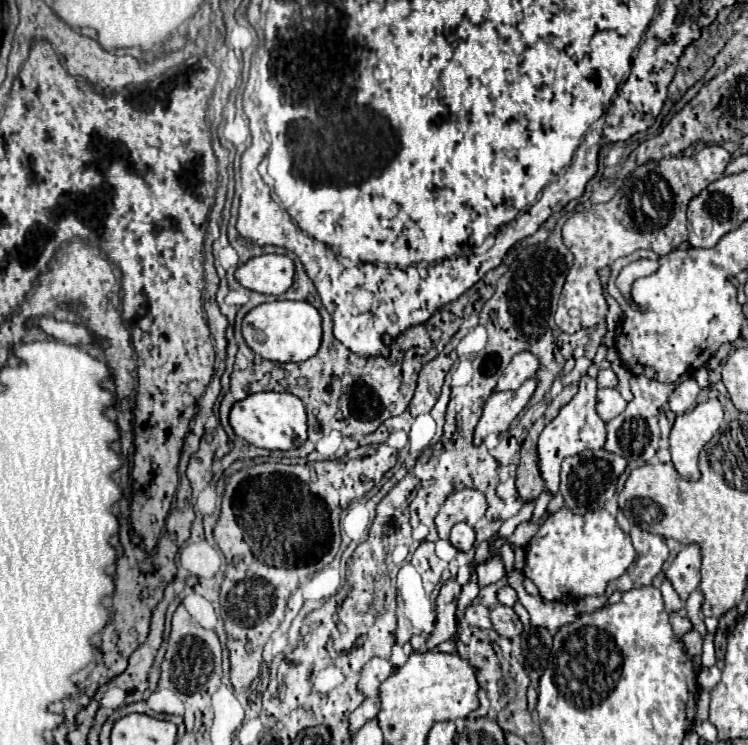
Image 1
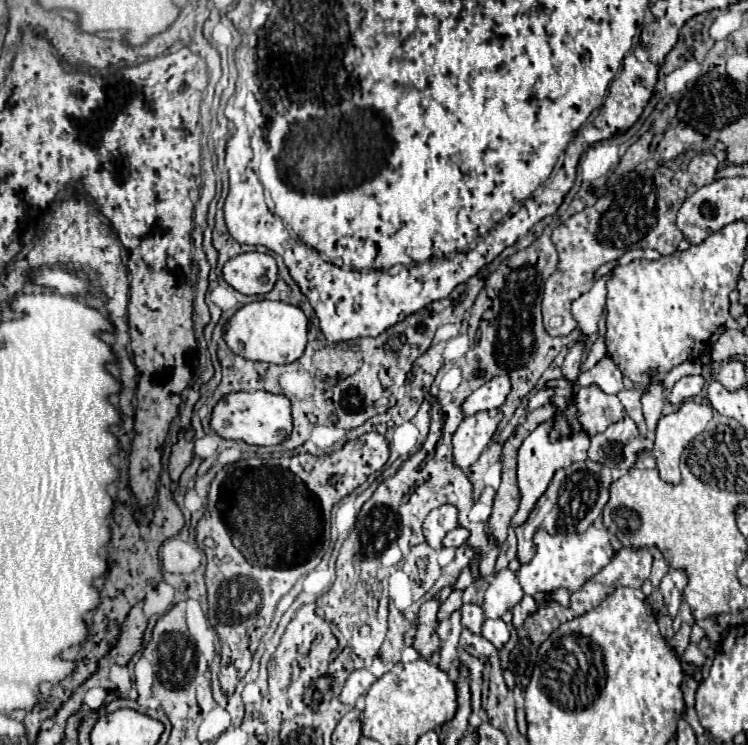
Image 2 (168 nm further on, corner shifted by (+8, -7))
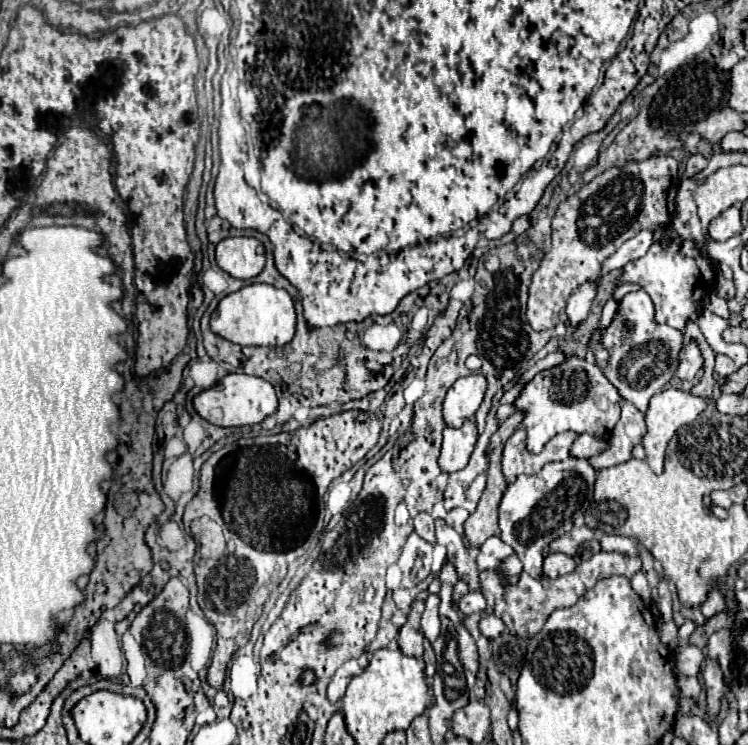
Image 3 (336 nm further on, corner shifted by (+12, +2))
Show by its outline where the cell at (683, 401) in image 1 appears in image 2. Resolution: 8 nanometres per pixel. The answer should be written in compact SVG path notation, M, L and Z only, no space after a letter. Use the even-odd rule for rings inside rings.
M682 377L682 379L672 387L672 391L666 395L666 399L668 399L672 405L682 405L684 401L694 399L696 395L700 395L702 387L704 387L704 379L702 379L702 377Z

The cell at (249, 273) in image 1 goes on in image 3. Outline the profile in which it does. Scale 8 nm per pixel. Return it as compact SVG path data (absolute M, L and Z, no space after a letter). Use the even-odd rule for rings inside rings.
M224 238L216 246L216 264L234 278L250 280L258 276L264 268L264 262L264 246L256 238Z

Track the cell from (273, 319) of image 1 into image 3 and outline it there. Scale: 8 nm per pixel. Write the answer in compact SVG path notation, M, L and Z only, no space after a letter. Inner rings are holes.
M248 284L232 294L226 294L210 316L210 330L240 346L284 346L292 340L296 328L296 312L286 290L270 284Z

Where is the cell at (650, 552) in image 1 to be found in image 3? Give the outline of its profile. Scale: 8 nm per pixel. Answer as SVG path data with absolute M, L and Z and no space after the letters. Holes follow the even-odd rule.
M598 552L588 562L580 562L572 574L564 574L564 576L558 576L554 580L546 578L546 576L532 578L522 570L516 584L504 584L500 568L484 570L484 572L480 572L480 590L484 596L488 596L488 600L494 600L494 616L498 616L506 624L510 634L520 636L520 638L528 638L528 636L534 636L536 632L542 630L546 618L554 610L574 606L578 602L578 598L588 588L595 586L598 578L608 578L614 575L632 578L640 568L642 568L642 562L638 556L630 558L630 556L624 556L618 552Z

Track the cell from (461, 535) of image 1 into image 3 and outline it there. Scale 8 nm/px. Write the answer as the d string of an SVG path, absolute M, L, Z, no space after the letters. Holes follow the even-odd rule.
M452 508L448 514L446 514L446 524L448 526L452 526L452 528L460 528L464 522L466 522L466 518L468 518L470 514L464 510L464 508Z

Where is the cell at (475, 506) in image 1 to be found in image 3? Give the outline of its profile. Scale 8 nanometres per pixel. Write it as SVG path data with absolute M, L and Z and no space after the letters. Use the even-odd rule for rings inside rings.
M420 512L416 518L414 518L414 532L424 538L426 542L434 544L436 542L436 536L434 536L434 518L428 514L428 512Z

